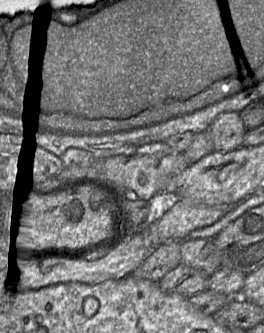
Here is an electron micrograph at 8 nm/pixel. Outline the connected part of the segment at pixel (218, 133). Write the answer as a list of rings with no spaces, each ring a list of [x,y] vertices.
[[[238,112],[220,114],[206,132],[211,137],[214,151],[230,152],[242,147],[247,132]]]

